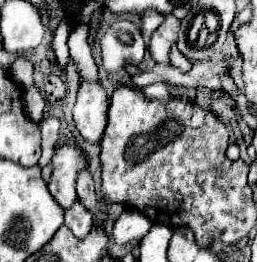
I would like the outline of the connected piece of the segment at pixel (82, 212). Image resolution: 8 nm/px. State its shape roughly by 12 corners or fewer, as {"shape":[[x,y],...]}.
{"shape":[[80,203],[66,209],[64,223],[78,239],[92,229],[92,217]]}

